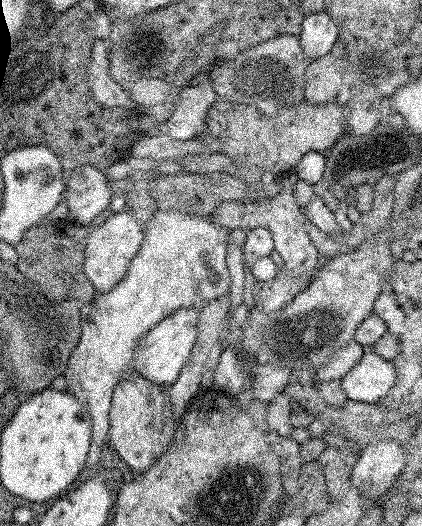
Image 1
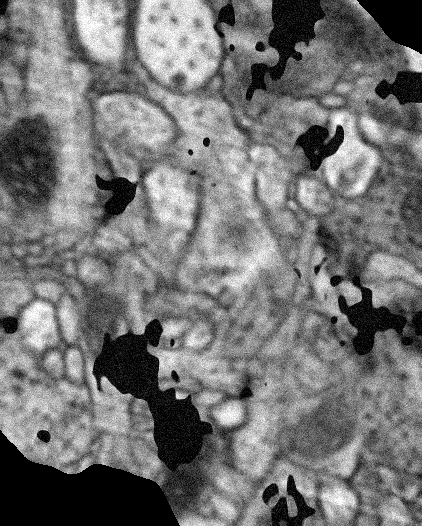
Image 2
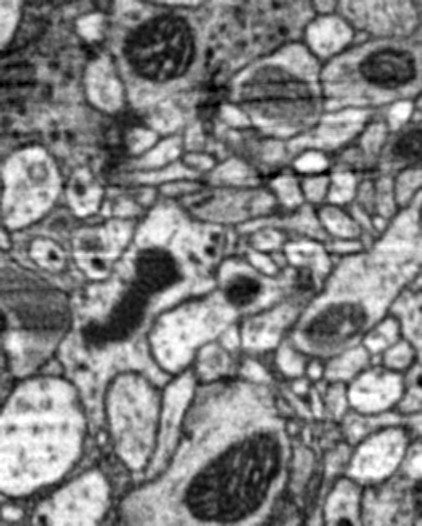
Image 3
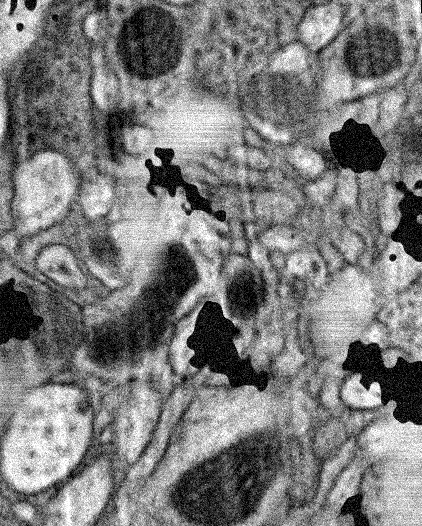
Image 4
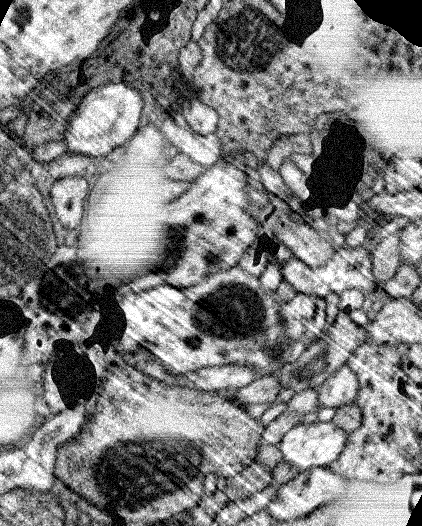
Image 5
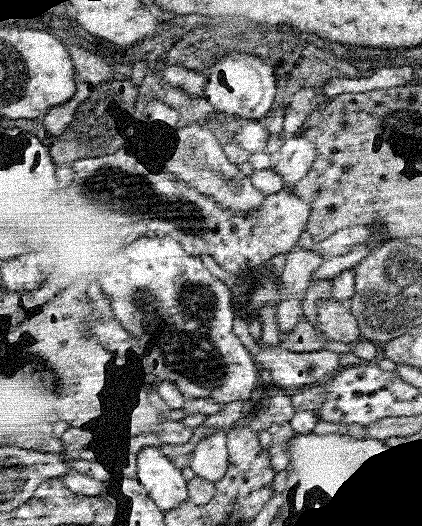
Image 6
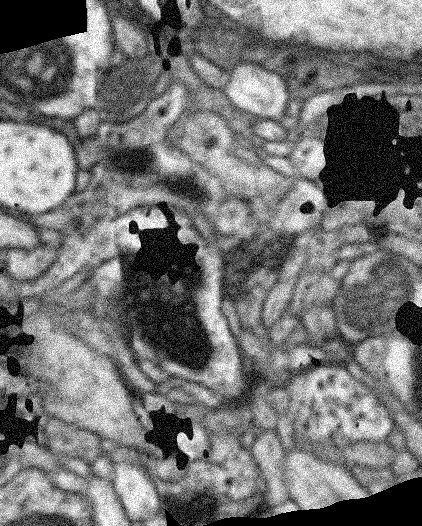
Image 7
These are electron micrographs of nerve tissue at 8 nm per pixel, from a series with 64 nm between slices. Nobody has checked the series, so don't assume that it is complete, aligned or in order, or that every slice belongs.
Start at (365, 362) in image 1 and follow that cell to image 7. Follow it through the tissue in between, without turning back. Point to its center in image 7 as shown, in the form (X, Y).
(139, 500)

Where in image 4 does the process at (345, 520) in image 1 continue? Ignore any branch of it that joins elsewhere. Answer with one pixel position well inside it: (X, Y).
(345, 492)

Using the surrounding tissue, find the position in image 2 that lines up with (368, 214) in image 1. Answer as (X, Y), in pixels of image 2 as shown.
(144, 435)

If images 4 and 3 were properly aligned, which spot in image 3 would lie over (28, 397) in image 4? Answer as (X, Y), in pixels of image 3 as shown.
(20, 388)

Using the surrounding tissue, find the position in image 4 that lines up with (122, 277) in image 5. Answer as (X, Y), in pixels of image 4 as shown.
(168, 307)

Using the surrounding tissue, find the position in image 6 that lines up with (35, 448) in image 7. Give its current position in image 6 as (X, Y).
(55, 459)

